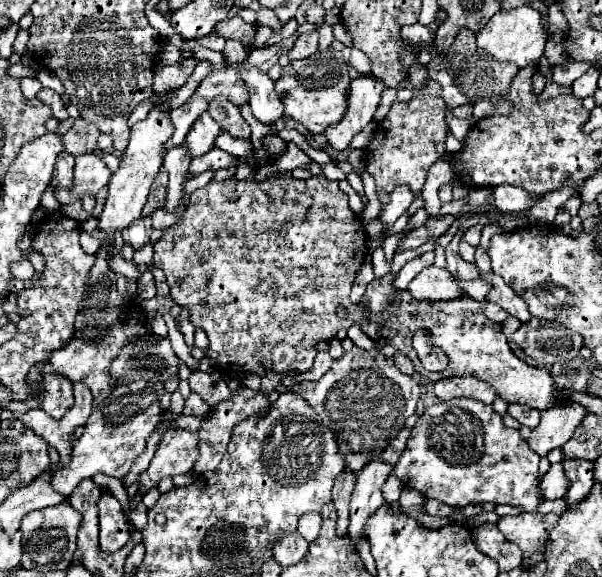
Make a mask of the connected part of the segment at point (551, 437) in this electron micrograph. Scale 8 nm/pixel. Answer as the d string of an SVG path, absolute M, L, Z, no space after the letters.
M564 403L558 405L558 409L542 411L542 421L538 427L532 429L532 435L528 439L530 449L544 457L550 449L562 447L572 437L584 415L584 407L576 403Z

